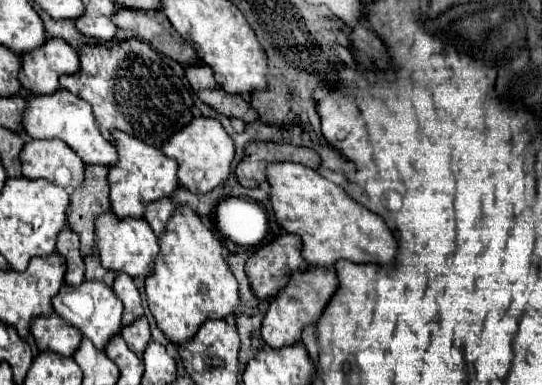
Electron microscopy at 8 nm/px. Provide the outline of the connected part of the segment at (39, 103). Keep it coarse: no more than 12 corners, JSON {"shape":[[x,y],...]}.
{"shape":[[70,90],[28,96],[30,138],[64,140],[86,164],[112,166],[86,100]]}

